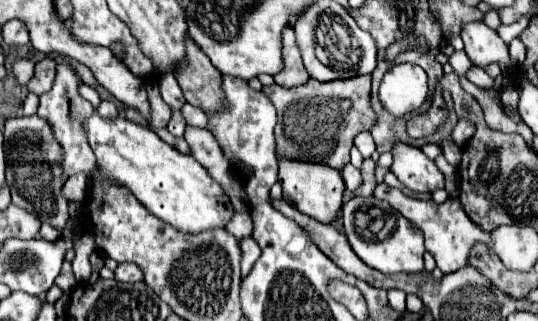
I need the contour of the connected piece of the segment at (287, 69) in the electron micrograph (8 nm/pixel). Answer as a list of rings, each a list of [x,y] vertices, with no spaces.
[[[286,27],[284,29],[284,35],[282,35],[282,43],[284,43],[284,69],[274,75],[274,81],[282,87],[296,87],[296,85],[304,85],[310,75],[302,63],[302,57],[300,57],[300,49],[296,45],[296,35],[294,35],[294,29],[292,27]]]

